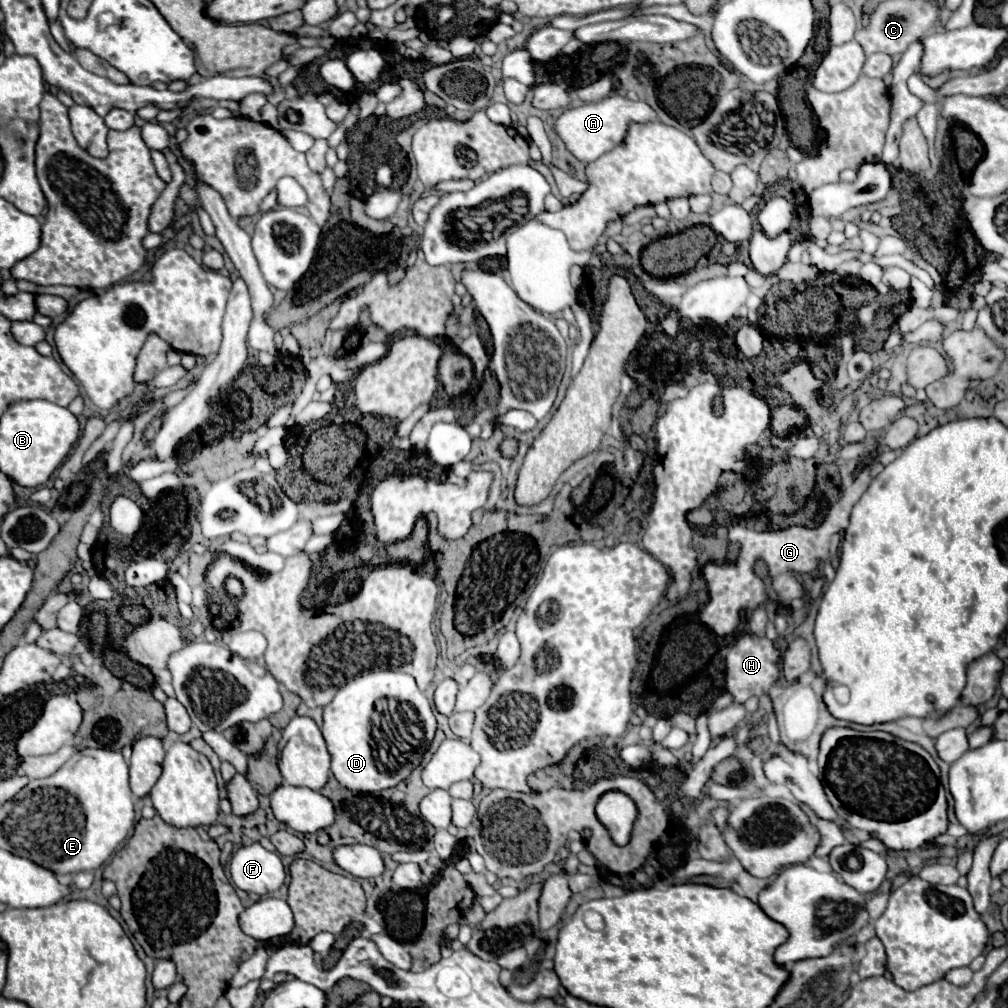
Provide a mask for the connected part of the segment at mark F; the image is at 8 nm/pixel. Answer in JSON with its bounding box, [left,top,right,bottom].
[230,844,286,896]

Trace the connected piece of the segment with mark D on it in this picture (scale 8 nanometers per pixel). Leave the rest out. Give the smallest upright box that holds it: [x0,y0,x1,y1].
[320,670,436,792]

